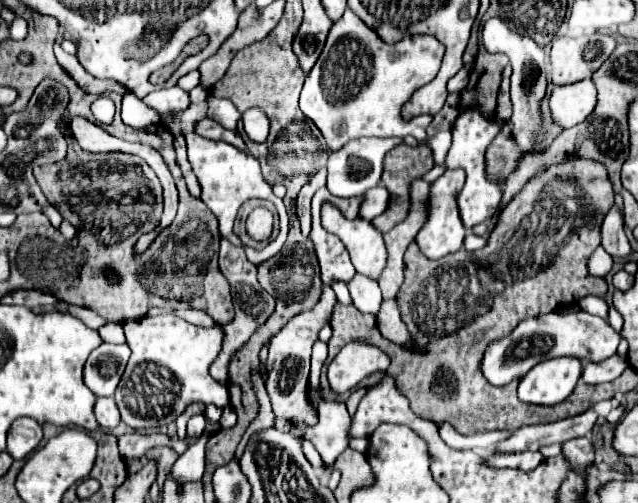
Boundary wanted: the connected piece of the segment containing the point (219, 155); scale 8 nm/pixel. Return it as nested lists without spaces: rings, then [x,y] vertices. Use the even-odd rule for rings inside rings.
[[[206,101],[194,104],[192,103],[187,110],[183,112],[169,112],[164,121],[165,126],[173,132],[173,136],[181,134],[187,140],[187,152],[189,152],[189,162],[193,166],[193,172],[199,180],[201,186],[201,200],[207,204],[207,208],[215,214],[219,220],[219,232],[223,238],[233,242],[235,246],[243,246],[237,234],[233,232],[233,222],[237,216],[239,206],[249,200],[249,198],[261,198],[261,200],[271,200],[279,208],[279,218],[285,220],[285,230],[287,230],[287,210],[281,198],[273,194],[273,188],[263,180],[259,162],[247,154],[241,152],[239,148],[223,142],[223,140],[209,140],[205,136],[199,136],[195,132],[195,124],[207,116],[208,104]]]

